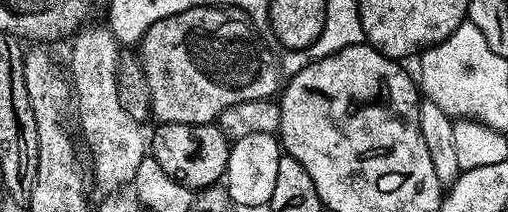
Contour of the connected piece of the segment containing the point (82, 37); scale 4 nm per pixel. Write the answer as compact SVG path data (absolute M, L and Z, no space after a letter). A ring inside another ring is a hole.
M84 25L69 42L69 74L73 79L73 102L77 110L79 106L79 130L91 149L89 170L93 175L94 185L96 182L103 192L119 192L134 183L137 164L141 164L149 146L145 141L145 130L143 134L144 127L121 108L120 97L117 94L121 47L106 25L91 25Z

